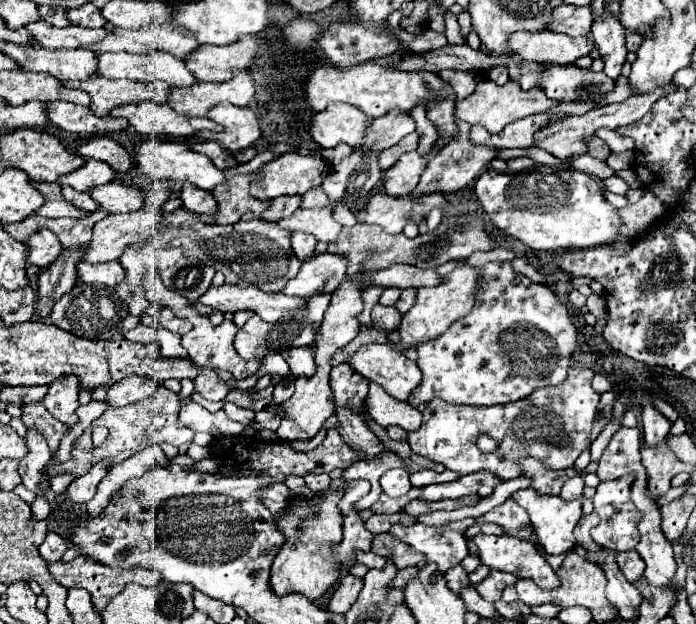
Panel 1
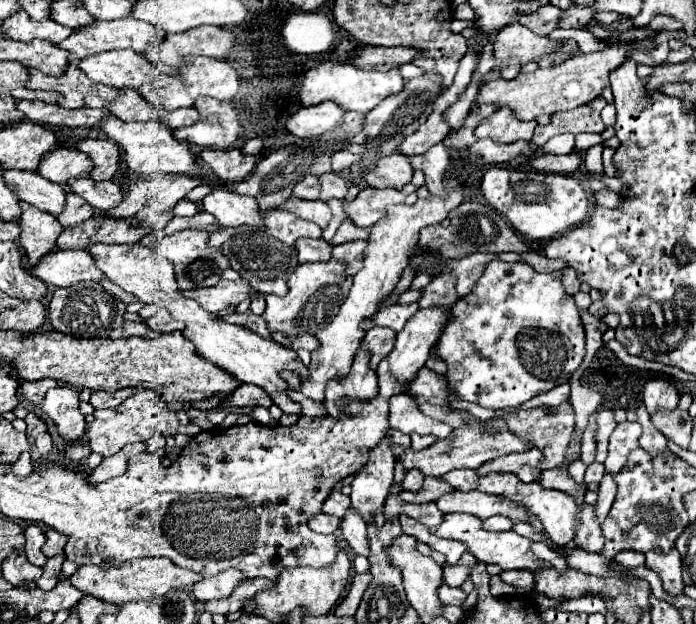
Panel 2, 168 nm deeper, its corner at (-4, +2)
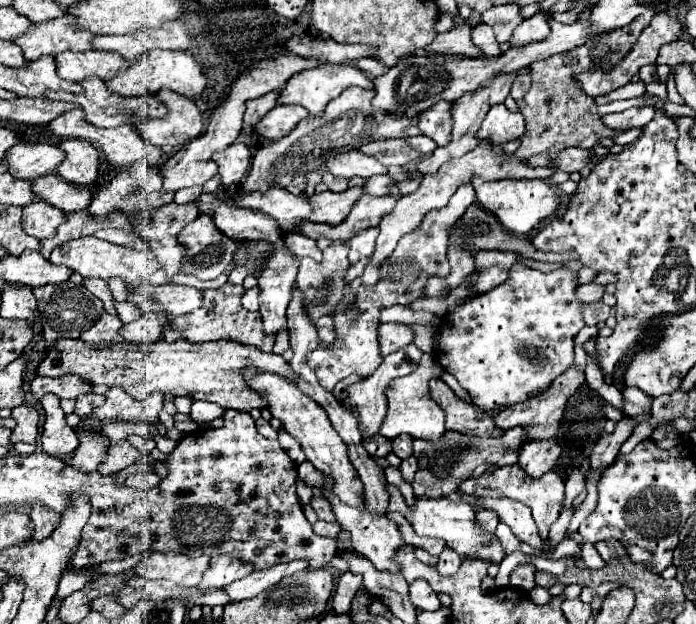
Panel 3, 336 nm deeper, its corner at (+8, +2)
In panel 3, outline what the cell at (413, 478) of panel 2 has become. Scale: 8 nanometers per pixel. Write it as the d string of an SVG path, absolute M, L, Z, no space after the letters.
M410 456L410 458L402 460L402 466L400 466L400 470L402 470L402 476L404 476L408 482L412 482L412 478L414 478L414 474L416 474L416 470L418 470L416 458L414 458L414 456Z

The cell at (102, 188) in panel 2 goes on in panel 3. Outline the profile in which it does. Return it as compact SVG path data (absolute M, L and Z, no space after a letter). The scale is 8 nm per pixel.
M46 174L42 178L32 180L32 192L38 196L38 200L52 204L64 212L78 212L88 208L88 202L92 202L92 194L88 188L80 186L68 186L58 174Z

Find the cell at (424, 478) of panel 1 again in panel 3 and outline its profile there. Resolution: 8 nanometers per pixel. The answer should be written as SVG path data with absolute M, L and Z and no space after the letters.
M506 466L506 468L490 468L488 472L484 472L484 476L480 478L468 478L460 484L460 490L466 494L476 494L476 496L496 496L502 498L506 494L506 498L516 500L526 504L532 510L532 516L536 520L540 538L548 538L548 530L554 524L554 520L560 514L560 502L564 498L564 482L556 472L548 472L542 478L528 478L526 472L518 466Z

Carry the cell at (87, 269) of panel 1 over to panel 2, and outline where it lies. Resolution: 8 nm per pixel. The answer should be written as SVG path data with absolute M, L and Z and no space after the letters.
M58 250L46 254L38 266L32 268L32 276L44 280L48 286L72 286L82 280L100 282L106 276L96 266L96 260L86 250Z

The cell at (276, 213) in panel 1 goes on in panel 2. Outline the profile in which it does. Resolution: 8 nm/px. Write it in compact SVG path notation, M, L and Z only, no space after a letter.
M308 176L308 178L304 178L302 182L294 184L292 196L302 198L302 200L318 200L318 196L320 196L318 178L316 178L316 176Z

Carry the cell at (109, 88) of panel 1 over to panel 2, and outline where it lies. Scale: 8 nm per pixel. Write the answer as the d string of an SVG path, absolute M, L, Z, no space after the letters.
M76 64L68 66L66 74L62 74L62 76L48 76L40 70L28 70L28 72L30 72L28 84L32 88L60 92L64 98L58 104L64 108L84 108L86 106L84 98L88 94L96 94L108 102L112 102L112 98L118 96L118 88L94 84Z

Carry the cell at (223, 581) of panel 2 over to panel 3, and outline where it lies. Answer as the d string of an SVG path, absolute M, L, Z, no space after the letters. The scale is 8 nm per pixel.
M232 554L214 556L210 560L210 570L204 574L200 590L206 588L226 588L238 578L244 578L254 572L254 566L250 562L244 562Z

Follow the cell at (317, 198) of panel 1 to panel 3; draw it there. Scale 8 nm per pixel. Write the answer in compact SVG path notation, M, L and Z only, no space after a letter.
M324 172L324 184L326 184L332 192L344 192L344 190L348 188L348 180L336 178L336 176L328 174L328 172Z

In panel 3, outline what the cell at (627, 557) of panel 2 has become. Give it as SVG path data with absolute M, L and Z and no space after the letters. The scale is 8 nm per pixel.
M602 540L602 542L596 542L594 548L602 556L602 560L610 560L610 558L618 558L618 556L626 554L624 546L618 540Z

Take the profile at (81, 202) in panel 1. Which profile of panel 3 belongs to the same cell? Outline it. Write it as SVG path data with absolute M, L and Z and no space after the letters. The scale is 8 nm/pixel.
M32 202L22 210L22 228L28 236L38 240L52 238L56 228L64 222L64 212L48 206L46 202Z

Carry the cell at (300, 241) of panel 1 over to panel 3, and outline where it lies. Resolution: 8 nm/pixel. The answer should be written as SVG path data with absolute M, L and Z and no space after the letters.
M290 232L286 234L286 242L288 242L288 248L292 250L292 254L296 256L308 256L316 262L322 262L322 252L320 248L316 246L316 240L304 236L304 234L296 234L296 232Z

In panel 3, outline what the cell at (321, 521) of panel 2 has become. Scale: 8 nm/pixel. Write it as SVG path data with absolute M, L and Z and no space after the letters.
M318 520L316 524L314 524L314 530L316 530L316 534L320 534L320 536L326 536L326 538L336 538L338 536L338 532L342 530L340 528L340 524L336 524L336 522L324 522L324 520Z

